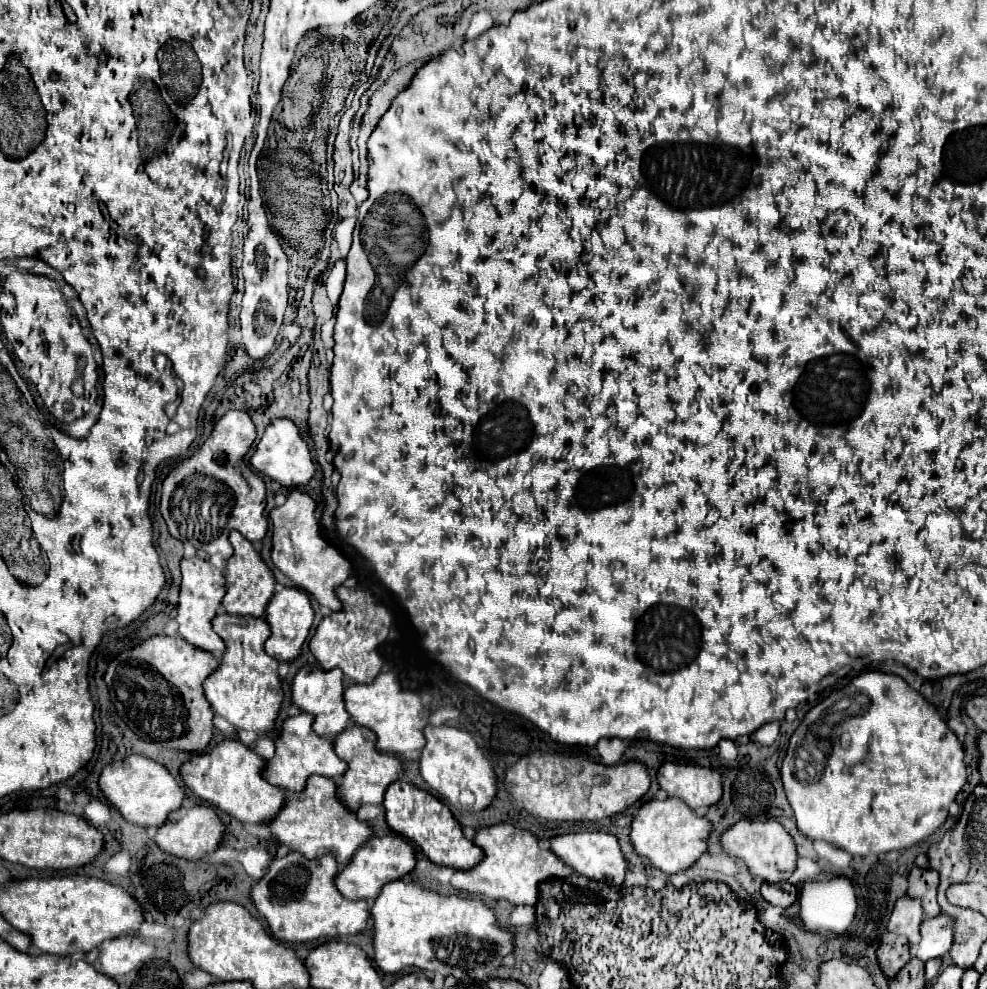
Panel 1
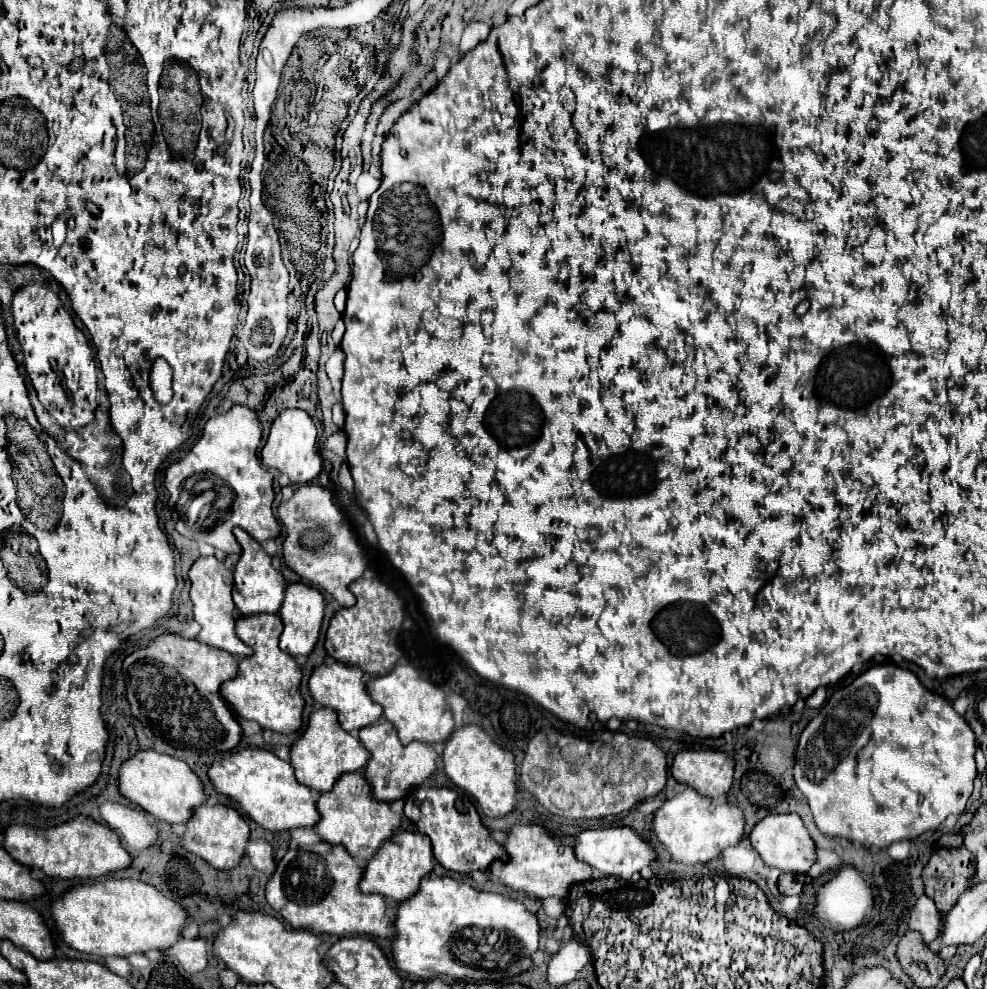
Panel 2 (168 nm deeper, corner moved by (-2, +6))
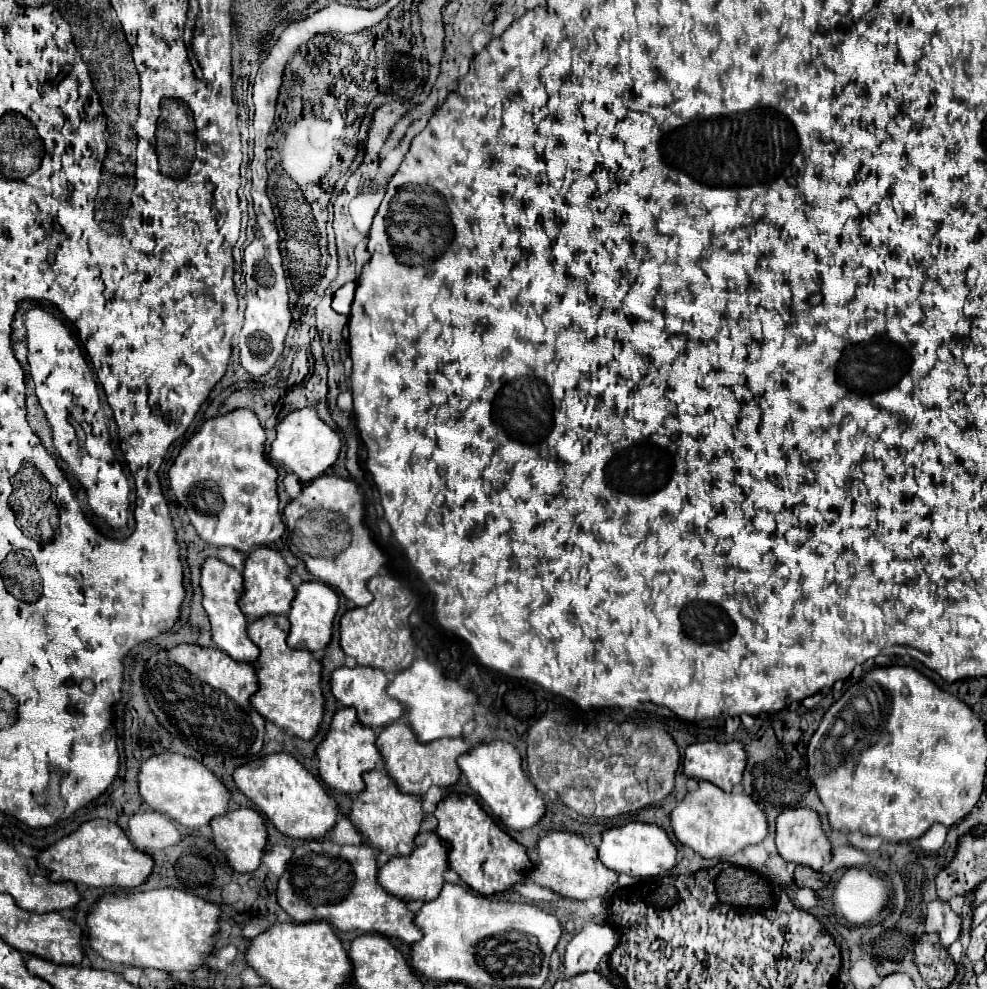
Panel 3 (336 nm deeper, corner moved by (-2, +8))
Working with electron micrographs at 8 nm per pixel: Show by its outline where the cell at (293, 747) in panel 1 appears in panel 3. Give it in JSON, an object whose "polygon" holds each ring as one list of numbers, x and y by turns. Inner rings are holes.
{"polygon":[[354,708,338,710,332,718,330,732,328,732,326,740,316,748,318,772,320,772,320,778,324,780,324,784,338,792,360,794,364,790,362,774,370,772,382,764,382,754,376,748,376,736,378,734,370,726,360,724]]}

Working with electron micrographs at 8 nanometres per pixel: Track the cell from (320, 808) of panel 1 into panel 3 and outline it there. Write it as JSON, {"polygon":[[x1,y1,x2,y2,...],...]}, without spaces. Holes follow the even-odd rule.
{"polygon":[[370,770,364,774,366,790,354,798,350,820,362,832,366,842,388,856,410,856,414,850,414,838,424,820,422,796,400,792,398,784,384,770]]}

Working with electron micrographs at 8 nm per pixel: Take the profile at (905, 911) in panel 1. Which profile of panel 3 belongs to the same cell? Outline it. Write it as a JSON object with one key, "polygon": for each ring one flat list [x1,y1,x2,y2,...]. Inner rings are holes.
{"polygon":[[934,900,928,906,928,914,926,914,926,932,936,932,940,934,942,946,950,946,952,942,956,942,960,938,962,932,962,916,954,914,948,902,942,900]]}

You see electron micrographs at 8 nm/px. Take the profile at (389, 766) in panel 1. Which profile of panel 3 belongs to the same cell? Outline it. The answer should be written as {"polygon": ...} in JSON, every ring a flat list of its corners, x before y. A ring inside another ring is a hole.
{"polygon":[[394,722,384,728,376,740,376,746,384,756,384,770,398,782,400,790,406,790,408,794,426,794,430,786,446,788,456,784,460,778,456,758,472,748,464,738,442,738,422,744,406,722]]}

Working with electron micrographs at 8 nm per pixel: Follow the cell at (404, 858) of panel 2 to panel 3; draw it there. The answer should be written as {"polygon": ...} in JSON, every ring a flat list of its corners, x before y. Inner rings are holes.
{"polygon":[[420,832,414,842,416,842,416,848,410,856,394,856,390,862,380,866,378,880,386,892,390,892,392,896,398,896,404,902,408,900,430,902,440,894,444,886,444,872,450,868,448,864,450,844,446,844,436,832]]}

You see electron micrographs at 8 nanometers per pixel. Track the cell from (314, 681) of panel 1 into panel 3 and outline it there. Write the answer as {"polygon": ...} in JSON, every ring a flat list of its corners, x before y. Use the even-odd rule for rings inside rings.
{"polygon":[[354,666,354,668,338,668,332,674,332,692,336,696,338,702,342,702,344,706,354,706,358,710,360,722,366,726,372,726,374,730,386,728,388,724,404,718,406,714,406,706,402,702,398,702,396,698,388,696,386,686,388,686,388,676,382,670,370,670,366,666]]}

